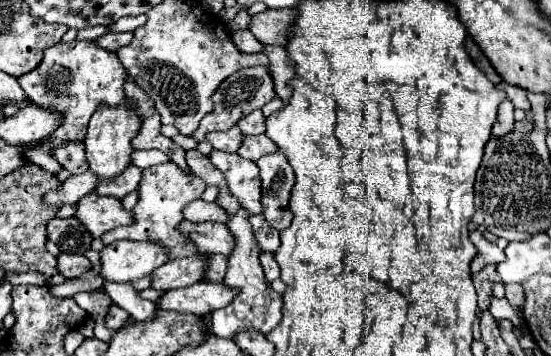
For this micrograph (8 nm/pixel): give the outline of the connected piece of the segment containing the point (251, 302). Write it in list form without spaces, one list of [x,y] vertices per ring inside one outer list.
[[[242,208],[236,216],[230,216],[226,226],[236,238],[236,248],[228,256],[228,272],[226,272],[224,284],[228,288],[234,288],[238,296],[234,296],[234,300],[226,308],[212,312],[212,334],[220,338],[230,338],[230,340],[244,330],[258,330],[262,334],[268,334],[282,320],[282,298],[270,288],[270,284],[262,276],[262,266],[258,262],[260,252],[252,236],[252,228],[248,224],[248,212]]]

